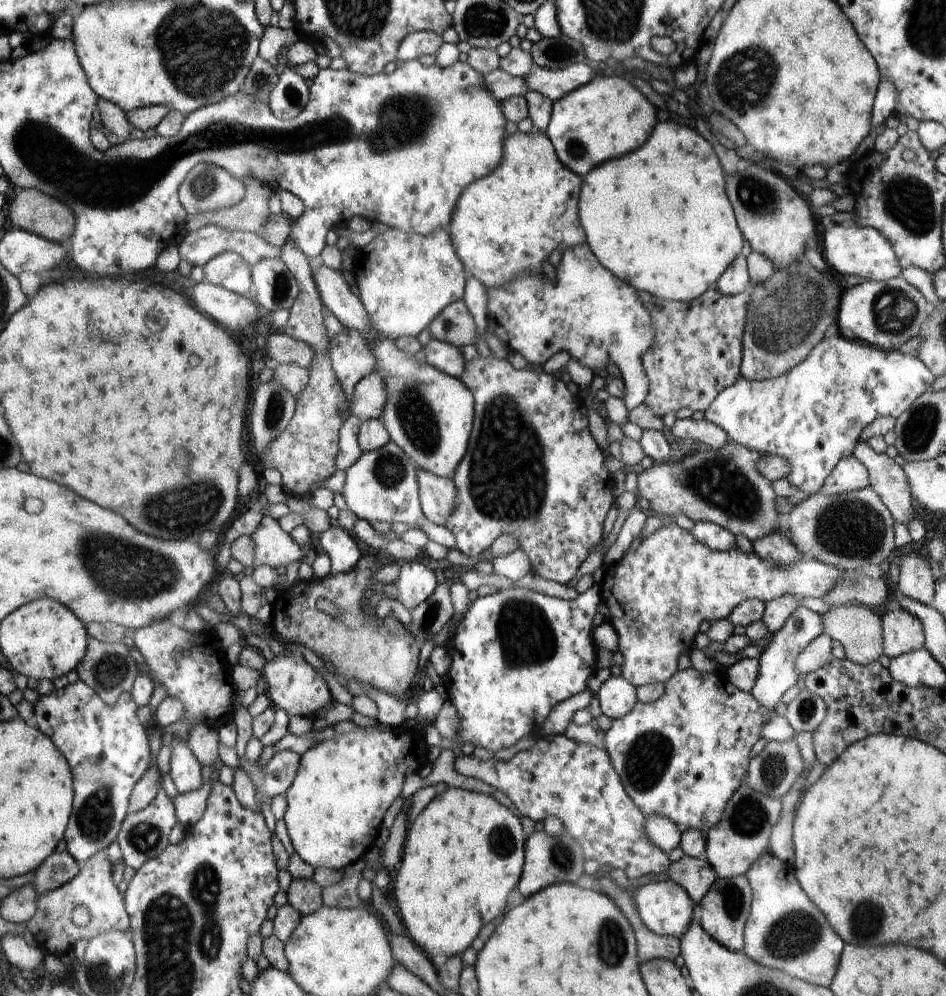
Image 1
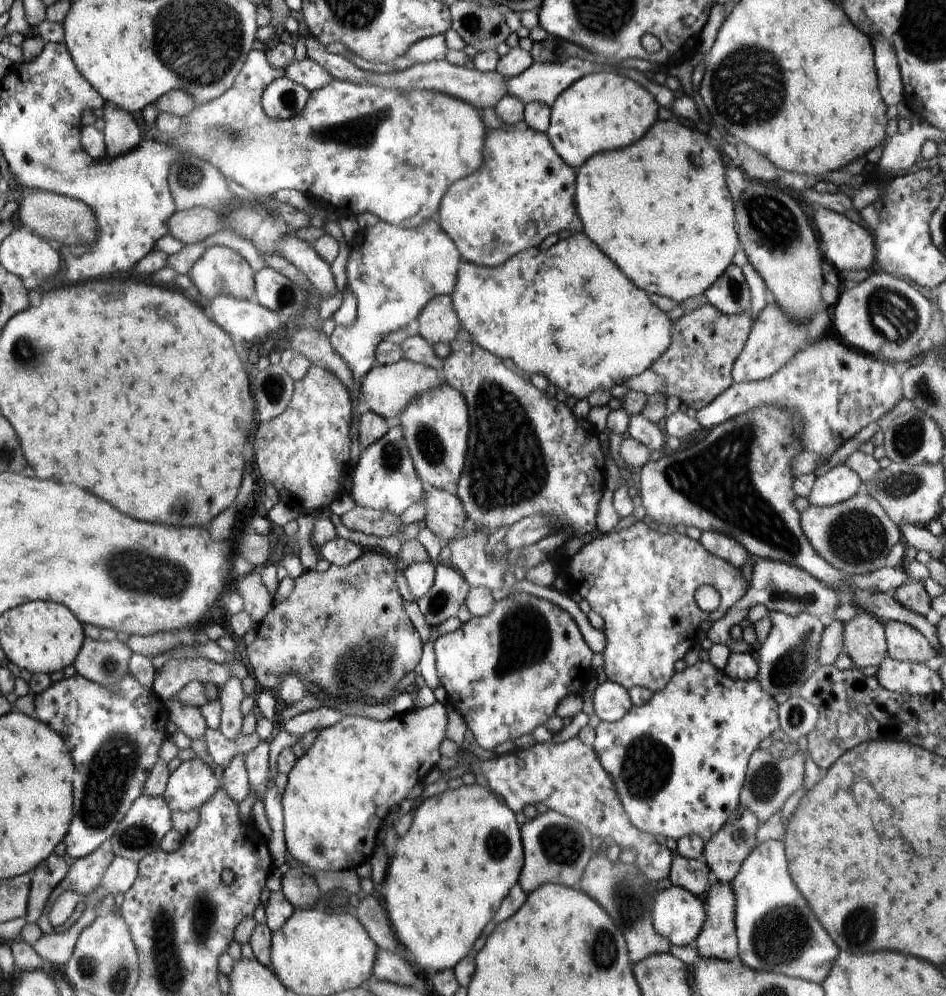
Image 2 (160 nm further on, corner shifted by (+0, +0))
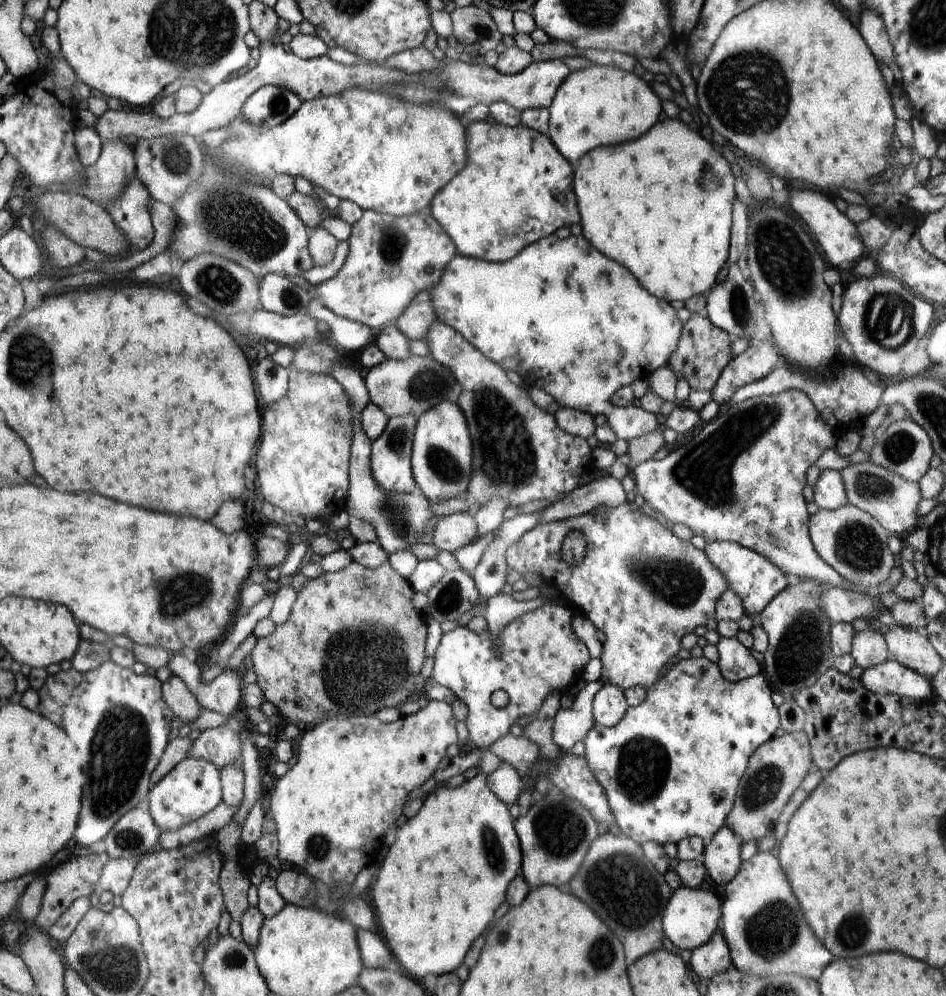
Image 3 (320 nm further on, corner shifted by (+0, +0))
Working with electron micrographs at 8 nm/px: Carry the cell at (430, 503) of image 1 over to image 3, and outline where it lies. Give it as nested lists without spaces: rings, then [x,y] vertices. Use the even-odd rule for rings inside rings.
[[[473,512],[455,513],[445,518],[442,516],[435,527],[433,543],[441,551],[453,553],[462,546],[468,546],[479,536]]]

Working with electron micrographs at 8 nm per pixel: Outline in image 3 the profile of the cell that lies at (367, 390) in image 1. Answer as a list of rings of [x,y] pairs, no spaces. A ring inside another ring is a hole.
[[[412,355],[406,360],[386,359],[382,364],[369,368],[366,377],[363,379],[369,392],[369,400],[380,408],[388,418],[402,415],[412,415],[418,418],[443,400],[457,404],[457,400],[463,391],[462,385],[455,379],[452,371],[432,357]]]

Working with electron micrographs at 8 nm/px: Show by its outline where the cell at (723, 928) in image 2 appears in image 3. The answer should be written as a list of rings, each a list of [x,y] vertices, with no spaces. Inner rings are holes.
[[[719,928],[706,944],[692,951],[688,967],[695,980],[710,980],[726,972],[732,965],[727,942]]]

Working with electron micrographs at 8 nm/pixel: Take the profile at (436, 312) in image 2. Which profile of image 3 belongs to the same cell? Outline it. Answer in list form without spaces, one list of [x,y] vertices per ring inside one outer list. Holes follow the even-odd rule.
[[[429,291],[414,296],[406,310],[392,322],[392,326],[403,332],[410,341],[424,339],[429,326],[438,321],[431,308]]]

